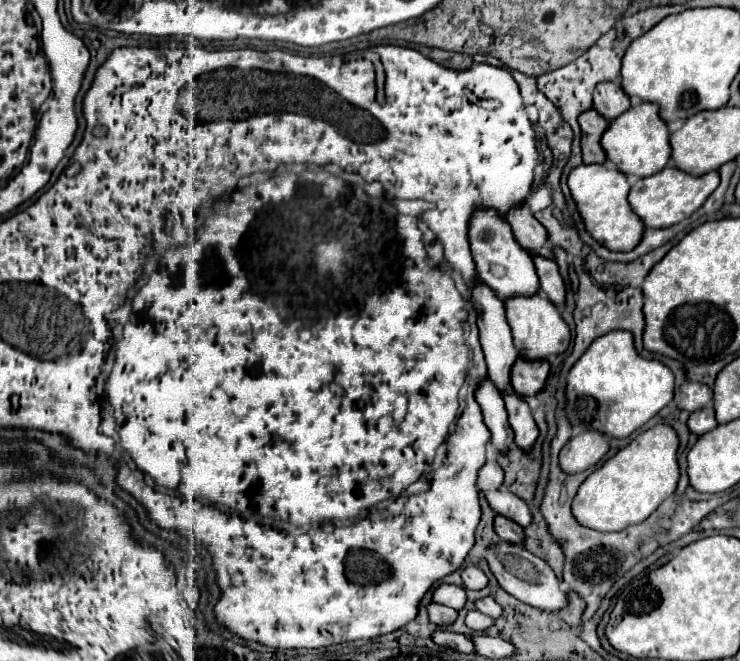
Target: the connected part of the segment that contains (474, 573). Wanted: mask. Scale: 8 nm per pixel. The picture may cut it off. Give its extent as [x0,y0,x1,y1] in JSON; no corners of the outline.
[462,566,488,590]

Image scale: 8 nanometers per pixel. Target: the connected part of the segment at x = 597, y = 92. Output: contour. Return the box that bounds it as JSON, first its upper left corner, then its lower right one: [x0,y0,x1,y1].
[592,82,630,122]

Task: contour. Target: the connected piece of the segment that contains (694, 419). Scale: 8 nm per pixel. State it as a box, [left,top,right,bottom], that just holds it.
[688,406,718,434]

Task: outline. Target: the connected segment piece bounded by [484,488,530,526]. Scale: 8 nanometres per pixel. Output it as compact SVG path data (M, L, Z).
M506 488L488 490L488 492L484 492L484 496L496 514L506 516L520 526L530 524L530 512L528 512L526 502L522 498L518 498L516 494L512 494L510 490L506 490Z

